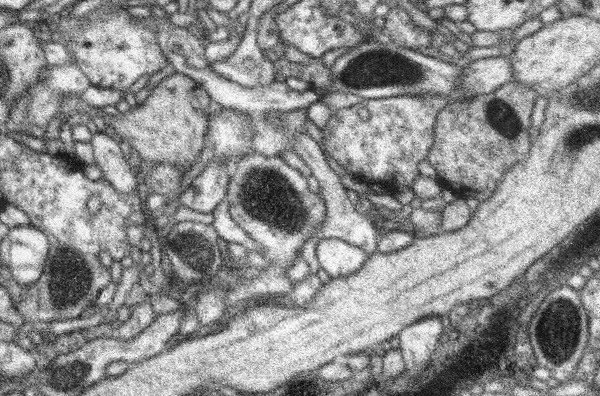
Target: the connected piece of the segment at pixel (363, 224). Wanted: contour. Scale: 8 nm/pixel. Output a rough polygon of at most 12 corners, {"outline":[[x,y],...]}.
{"outline":[[305,132],[292,150],[318,182],[325,206],[319,239],[338,238],[374,253],[380,229],[358,213],[316,141]]}

